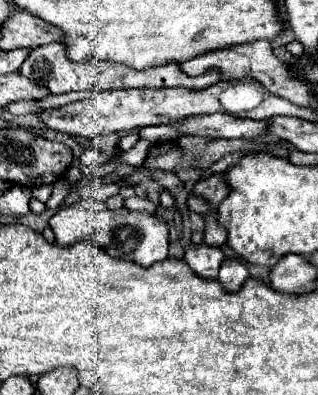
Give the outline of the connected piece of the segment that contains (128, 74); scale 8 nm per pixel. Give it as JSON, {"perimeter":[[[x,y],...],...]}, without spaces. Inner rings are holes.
{"perimeter":[[[60,42],[32,48],[26,62],[20,68],[20,74],[24,74],[34,84],[48,88],[52,94],[64,94],[70,90],[92,90],[92,88],[94,90],[112,90],[112,88],[128,90],[128,88],[178,88],[178,86],[184,86],[184,88],[202,90],[220,80],[218,72],[188,76],[180,70],[178,62],[166,62],[162,66],[152,66],[152,68],[144,68],[144,70],[136,70],[136,68],[130,68],[124,64],[114,64],[114,62],[102,62],[96,58],[88,58],[86,62],[72,62],[66,58],[64,46]]]}

